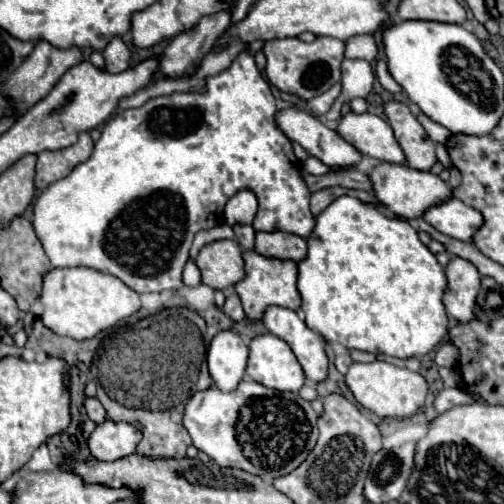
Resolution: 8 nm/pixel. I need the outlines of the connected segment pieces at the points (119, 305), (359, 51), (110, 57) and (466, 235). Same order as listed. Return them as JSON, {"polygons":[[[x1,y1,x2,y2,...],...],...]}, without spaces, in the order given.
{"polygons":[[[52,268,44,272,44,284,40,292,40,302,44,312,40,320,52,332,60,336,70,336,76,340,86,340,96,336,100,330,106,330,120,322,122,318,134,314,140,308,140,294,128,288,116,276,104,274,94,268]],[[360,34,360,36,352,36,352,40,346,40,346,58,362,58,362,60,376,60,378,54,378,46,374,42,374,38,370,34]],[[114,36,110,40,110,44,102,50,102,54,106,60,106,70,112,74,122,72,130,66,130,50,126,48,126,44,122,42,120,36]],[[450,198,440,206,432,206,424,214,424,220,432,224,438,232,462,242,470,242,476,234,476,228,484,224,484,216,480,216,476,208,466,206,458,198]]]}

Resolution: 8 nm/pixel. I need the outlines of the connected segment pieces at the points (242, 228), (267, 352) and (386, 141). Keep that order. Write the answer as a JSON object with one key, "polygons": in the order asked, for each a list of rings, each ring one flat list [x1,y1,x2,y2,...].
{"polygons":[[[236,224,232,228,236,234,236,242,242,246,242,250,254,248,254,228,250,224]],[[260,334,250,342,246,374,252,380,280,392,298,392,306,380,300,362,292,356,292,348,272,334]],[[348,112,338,122,338,134,358,152,394,164,404,164,404,152,386,120,374,114]]]}

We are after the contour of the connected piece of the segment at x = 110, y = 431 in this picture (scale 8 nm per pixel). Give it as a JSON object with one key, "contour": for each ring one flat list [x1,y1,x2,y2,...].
{"contour":[[106,420,104,424,96,426,96,430,88,438,92,456,106,462,114,462,134,454,138,442,140,442,140,430,136,426,114,420]]}

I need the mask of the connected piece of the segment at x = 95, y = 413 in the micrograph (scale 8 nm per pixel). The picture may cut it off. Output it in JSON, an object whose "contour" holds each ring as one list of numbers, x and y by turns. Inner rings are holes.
{"contour":[[86,398,84,408,86,408,86,414,88,414,88,418,90,418,92,422,100,424,100,422,106,420,106,410,104,410,104,406,102,406,96,398]]}

